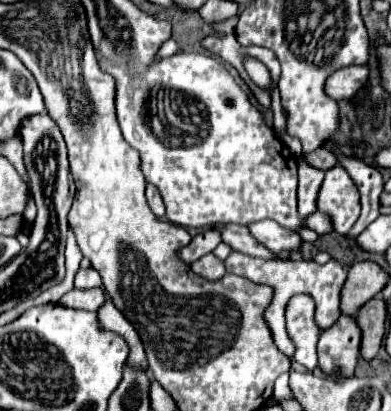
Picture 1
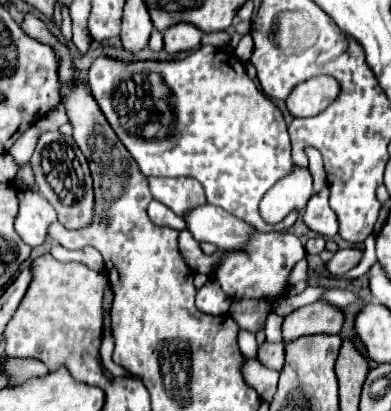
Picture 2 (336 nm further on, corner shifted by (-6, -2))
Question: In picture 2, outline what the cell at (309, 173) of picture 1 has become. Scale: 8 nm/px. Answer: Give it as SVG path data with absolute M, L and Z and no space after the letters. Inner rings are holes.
M324 188L322 192L316 192L306 210L304 210L304 222L306 226L326 238L332 238L338 232L338 220L336 214L332 212L330 204L328 204L328 188Z

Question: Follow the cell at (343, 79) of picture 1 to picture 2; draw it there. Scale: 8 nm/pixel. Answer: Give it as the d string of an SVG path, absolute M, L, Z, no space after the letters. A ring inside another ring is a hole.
M316 76L298 84L286 98L286 108L294 118L316 116L338 96L340 86L330 76Z

